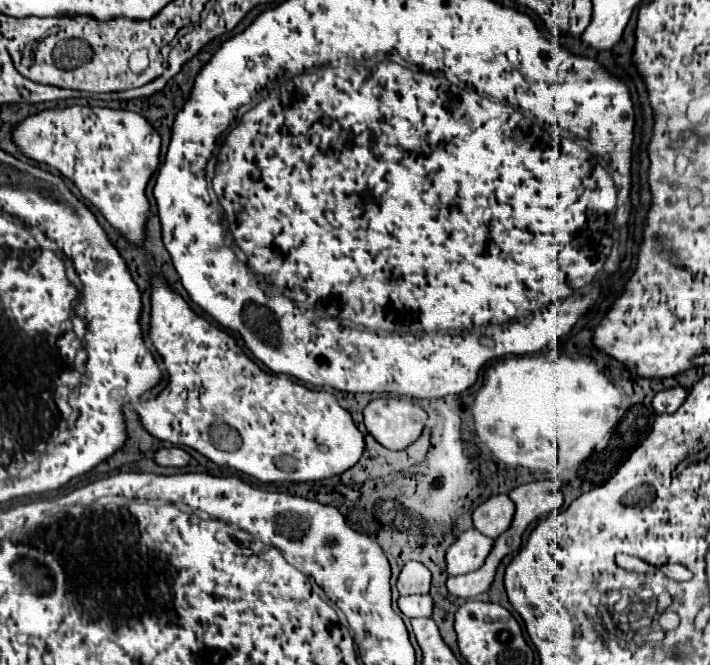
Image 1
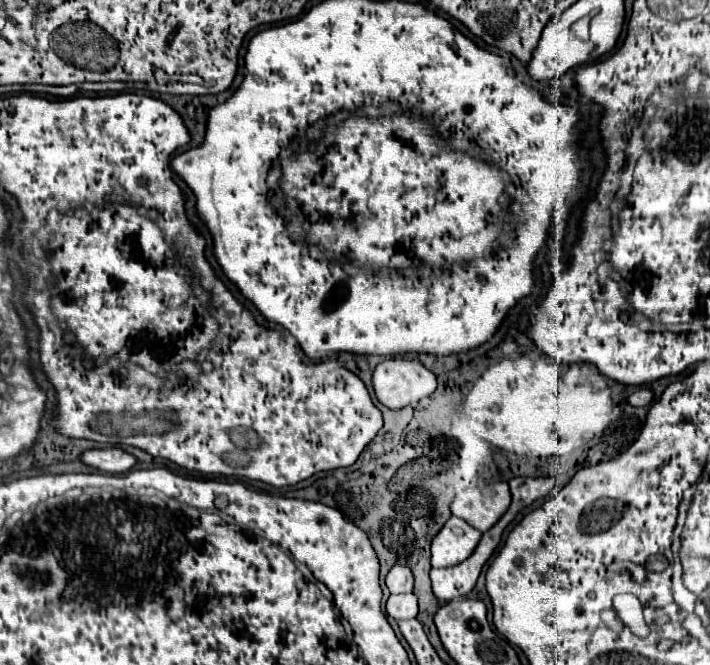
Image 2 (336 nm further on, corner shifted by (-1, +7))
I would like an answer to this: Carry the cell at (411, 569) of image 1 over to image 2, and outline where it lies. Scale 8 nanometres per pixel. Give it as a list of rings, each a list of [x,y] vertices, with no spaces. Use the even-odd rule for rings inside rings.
[[[395,564],[389,570],[385,584],[387,584],[387,588],[389,588],[391,594],[405,594],[405,592],[413,592],[415,578],[413,578],[413,572],[411,572],[409,566]]]

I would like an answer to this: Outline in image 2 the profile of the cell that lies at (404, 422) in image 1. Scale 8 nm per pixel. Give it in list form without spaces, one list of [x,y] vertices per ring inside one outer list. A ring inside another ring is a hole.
[[[411,358],[385,360],[373,372],[375,396],[389,410],[413,406],[433,394],[435,388],[435,374]]]

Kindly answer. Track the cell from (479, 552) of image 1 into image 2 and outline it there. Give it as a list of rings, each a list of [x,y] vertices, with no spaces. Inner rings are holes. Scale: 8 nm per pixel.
[[[451,516],[431,542],[431,566],[445,568],[467,560],[481,540],[481,532],[465,520]]]

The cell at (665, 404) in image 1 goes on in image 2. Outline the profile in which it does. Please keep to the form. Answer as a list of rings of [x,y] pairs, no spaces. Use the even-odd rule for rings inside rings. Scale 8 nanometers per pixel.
[[[639,388],[637,392],[633,392],[633,394],[627,396],[627,402],[631,406],[647,406],[647,404],[653,402],[653,392],[649,388]]]

